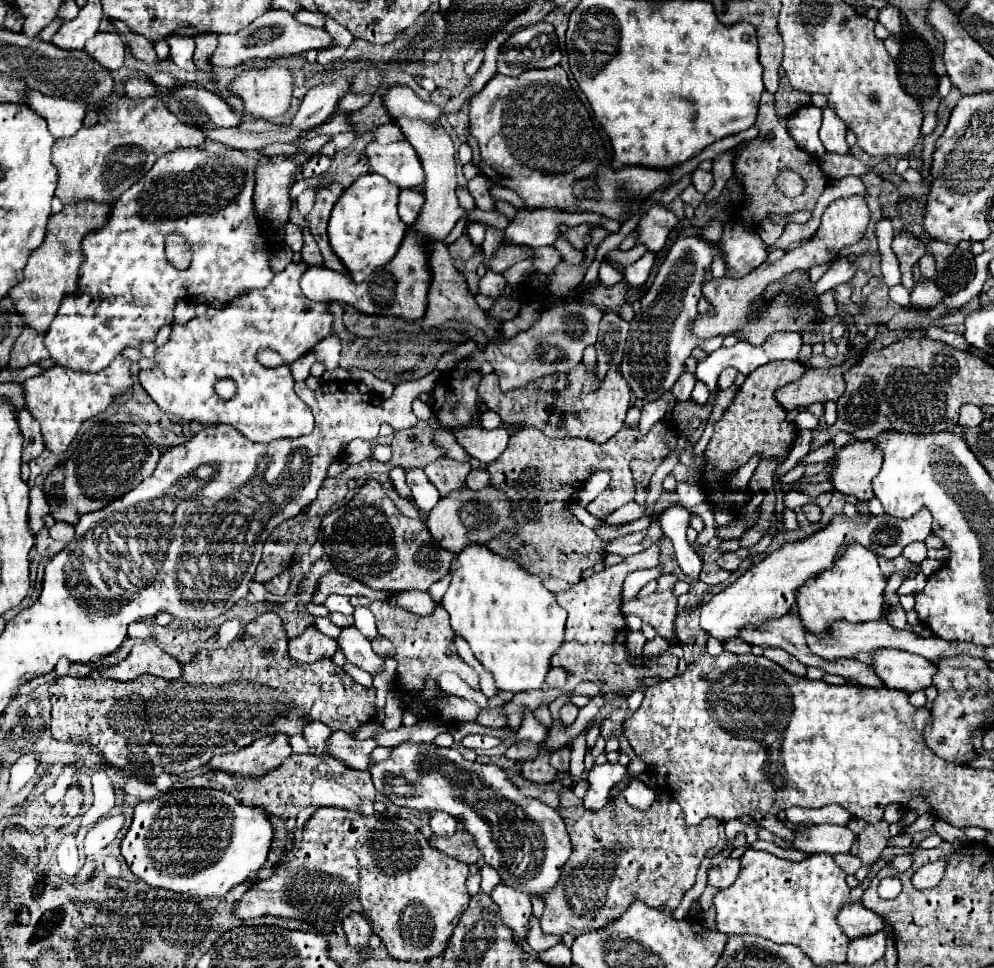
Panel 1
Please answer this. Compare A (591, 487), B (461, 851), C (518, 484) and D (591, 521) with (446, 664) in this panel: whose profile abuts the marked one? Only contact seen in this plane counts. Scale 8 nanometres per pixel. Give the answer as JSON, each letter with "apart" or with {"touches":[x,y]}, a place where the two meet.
{"A":"apart","B":"apart","C":"apart","D":"apart"}

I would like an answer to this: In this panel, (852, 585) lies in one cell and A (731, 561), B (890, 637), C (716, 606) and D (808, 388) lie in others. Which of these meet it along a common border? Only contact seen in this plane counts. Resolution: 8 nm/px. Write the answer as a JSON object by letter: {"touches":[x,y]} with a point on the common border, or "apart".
{"A":"apart","B":{"touches":[841,620]},"C":{"touches":[832,565]},"D":"apart"}

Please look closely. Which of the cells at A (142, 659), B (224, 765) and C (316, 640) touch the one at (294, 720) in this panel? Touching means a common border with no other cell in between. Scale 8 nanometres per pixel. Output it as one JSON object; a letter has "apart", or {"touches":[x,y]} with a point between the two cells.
{"A":{"touches":[138,675]},"B":{"touches":[231,753]},"C":{"touches":[302,661]}}

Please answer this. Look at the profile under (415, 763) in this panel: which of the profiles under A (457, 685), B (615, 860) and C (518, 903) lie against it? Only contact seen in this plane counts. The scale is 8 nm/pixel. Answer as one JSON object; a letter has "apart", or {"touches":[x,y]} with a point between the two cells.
{"A":"apart","B":{"touches":[571,850]},"C":{"touches":[515,888]}}

